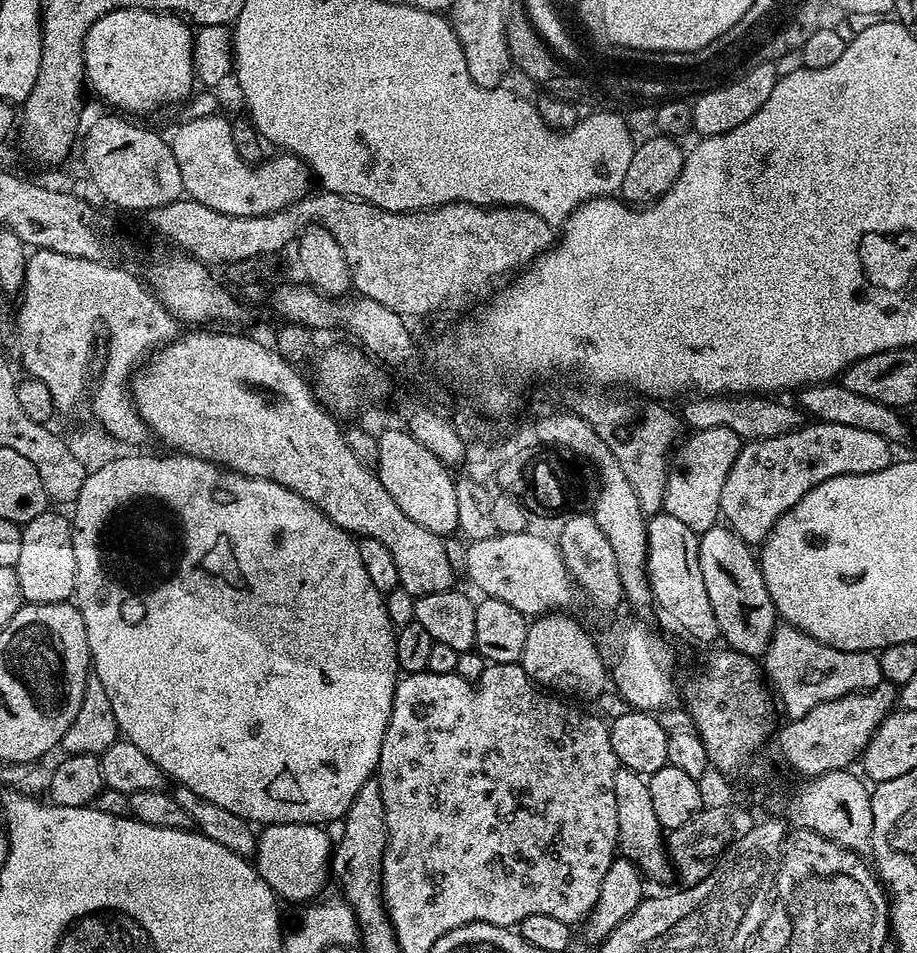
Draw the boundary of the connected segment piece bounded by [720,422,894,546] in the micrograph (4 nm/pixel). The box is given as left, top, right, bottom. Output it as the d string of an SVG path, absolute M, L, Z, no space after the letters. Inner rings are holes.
M808 422L790 434L782 434L778 438L750 440L741 447L738 458L734 458L734 466L730 466L730 474L722 486L722 502L720 514L723 523L738 533L741 538L753 546L763 544L779 520L796 505L810 490L830 478L849 476L850 474L874 474L878 470L886 470L894 462L892 456L893 441L882 434L874 434L871 430L858 430L855 426L841 424L825 424Z

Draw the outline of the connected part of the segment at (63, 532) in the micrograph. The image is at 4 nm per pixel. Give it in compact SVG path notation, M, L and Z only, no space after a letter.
M49 510L22 527L22 550L15 566L20 595L30 604L63 604L73 599L78 566L67 515Z

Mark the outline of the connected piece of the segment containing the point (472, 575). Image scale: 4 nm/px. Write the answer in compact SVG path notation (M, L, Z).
M528 532L518 534L499 534L485 540L474 540L468 544L466 550L466 580L473 584L478 591L489 600L506 602L506 606L514 606L524 616L539 618L545 614L564 610L575 596L578 596L574 587L572 575L566 568L566 562L562 560L562 554L555 539L547 540L544 536L532 536Z

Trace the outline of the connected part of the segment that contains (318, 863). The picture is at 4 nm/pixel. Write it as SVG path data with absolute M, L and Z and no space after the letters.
M269 824L259 829L254 863L261 878L269 884L281 901L293 900L300 906L321 895L324 883L330 880L333 841L319 824Z

